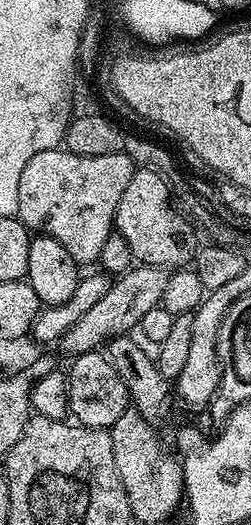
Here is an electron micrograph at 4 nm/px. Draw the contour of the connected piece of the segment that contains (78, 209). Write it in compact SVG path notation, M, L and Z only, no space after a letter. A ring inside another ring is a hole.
M57 147L45 150L41 154L33 154L33 158L25 162L25 171L21 173L21 186L17 186L19 221L32 233L57 238L57 242L61 242L61 246L65 246L65 250L73 254L76 264L94 265L101 254L101 246L105 246L105 238L109 238L115 227L117 202L121 202L121 194L125 194L125 186L129 186L129 178L135 169L136 164L124 151L96 157L81 157Z

